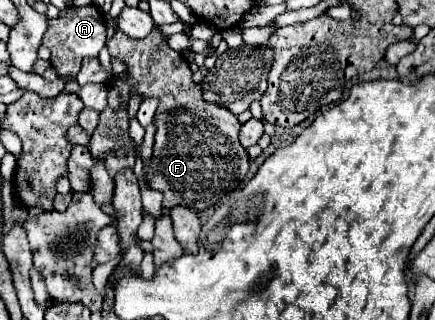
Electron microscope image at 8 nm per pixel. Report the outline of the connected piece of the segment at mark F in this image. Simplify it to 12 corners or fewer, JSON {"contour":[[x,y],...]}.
{"contour":[[157,28],[117,30],[109,106],[159,98],[147,176],[199,212],[249,170],[241,122],[203,100]]}

